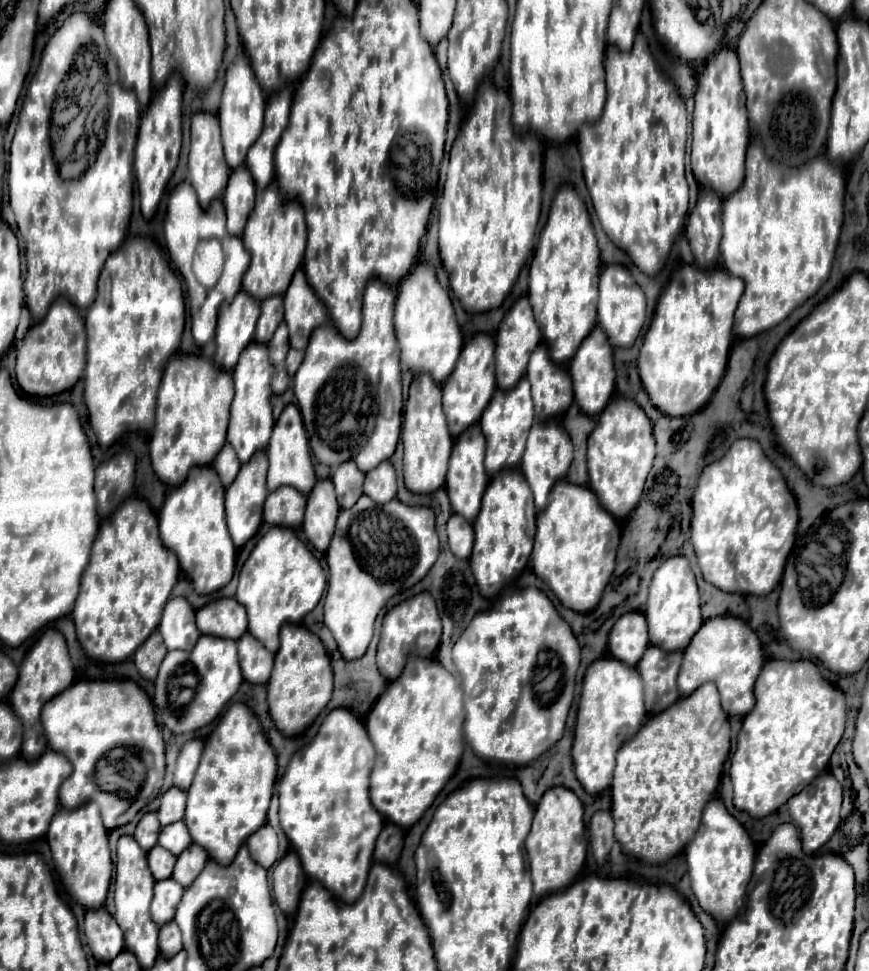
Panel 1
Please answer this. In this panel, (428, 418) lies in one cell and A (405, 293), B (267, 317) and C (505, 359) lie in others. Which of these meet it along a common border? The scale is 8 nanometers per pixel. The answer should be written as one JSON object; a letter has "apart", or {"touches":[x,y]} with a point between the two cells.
{"A":{"touches":[429,377]},"B":"apart","C":"apart"}

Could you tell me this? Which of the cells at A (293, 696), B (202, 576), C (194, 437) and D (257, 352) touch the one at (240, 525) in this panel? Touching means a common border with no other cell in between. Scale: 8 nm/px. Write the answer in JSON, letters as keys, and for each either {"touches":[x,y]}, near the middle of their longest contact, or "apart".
{"A":"apart","B":{"touches":[226,521]},"C":"apart","D":{"touches":[252,457]}}

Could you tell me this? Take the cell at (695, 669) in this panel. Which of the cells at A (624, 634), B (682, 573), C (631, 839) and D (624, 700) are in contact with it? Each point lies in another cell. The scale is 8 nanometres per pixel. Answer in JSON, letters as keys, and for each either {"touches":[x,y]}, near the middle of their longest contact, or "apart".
{"A":"apart","B":{"touches":[693,636]},"C":{"touches":[717,693]},"D":"apart"}

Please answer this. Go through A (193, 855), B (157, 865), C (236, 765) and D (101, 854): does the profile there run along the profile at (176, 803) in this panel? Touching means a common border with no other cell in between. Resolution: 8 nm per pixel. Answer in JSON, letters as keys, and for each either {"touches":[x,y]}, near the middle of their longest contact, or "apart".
{"A":"apart","B":"apart","C":{"touches":[186,805]},"D":"apart"}

